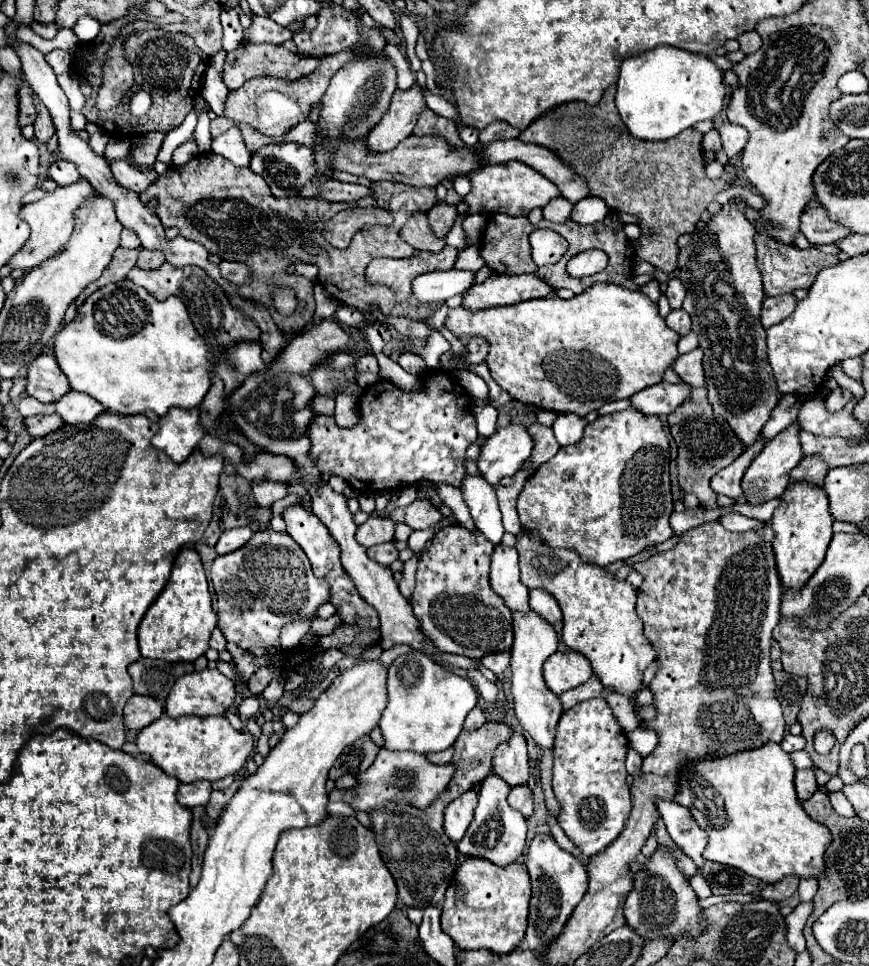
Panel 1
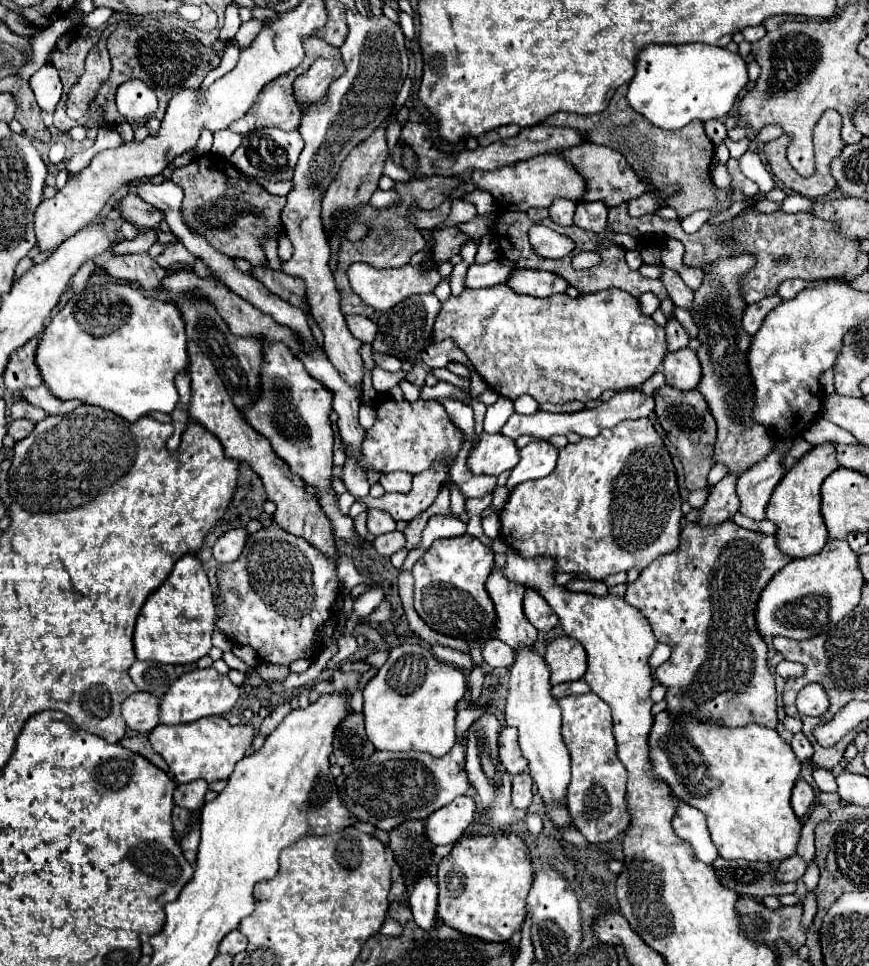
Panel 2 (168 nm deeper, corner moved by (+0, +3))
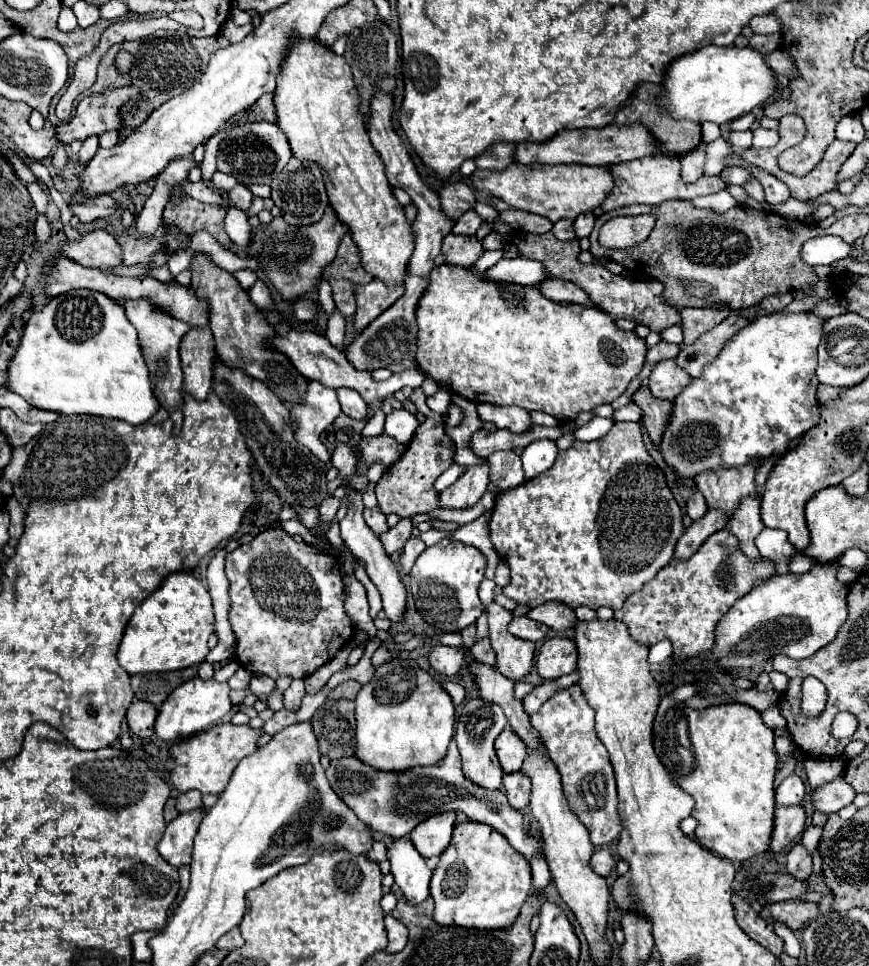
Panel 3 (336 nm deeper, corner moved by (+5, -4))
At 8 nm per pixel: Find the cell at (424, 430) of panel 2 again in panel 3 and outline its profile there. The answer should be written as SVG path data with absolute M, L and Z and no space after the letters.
M383 432L379 436L361 436L357 448L361 450L361 456L367 466L381 462L385 468L389 468L399 460L399 456L405 452L409 444L411 442L397 442L395 438Z

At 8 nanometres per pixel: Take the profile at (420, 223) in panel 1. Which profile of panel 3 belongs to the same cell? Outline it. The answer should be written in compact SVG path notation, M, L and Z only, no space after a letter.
M447 234L443 238L441 254L445 256L445 264L467 268L467 266L473 266L475 260L483 254L483 246L475 236Z

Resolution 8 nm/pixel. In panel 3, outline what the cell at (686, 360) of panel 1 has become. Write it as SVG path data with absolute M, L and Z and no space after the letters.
M663 360L655 364L651 376L649 376L649 390L657 398L675 400L685 386L691 384L691 376L677 366L675 360Z

